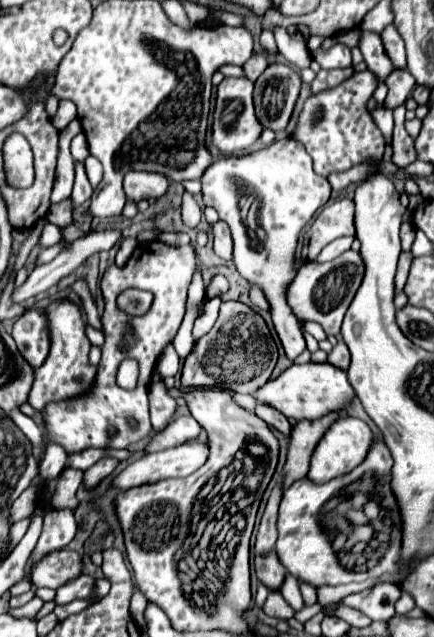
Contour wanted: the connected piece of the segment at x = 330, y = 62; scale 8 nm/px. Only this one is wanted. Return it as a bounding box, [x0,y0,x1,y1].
[311,42,351,70]

